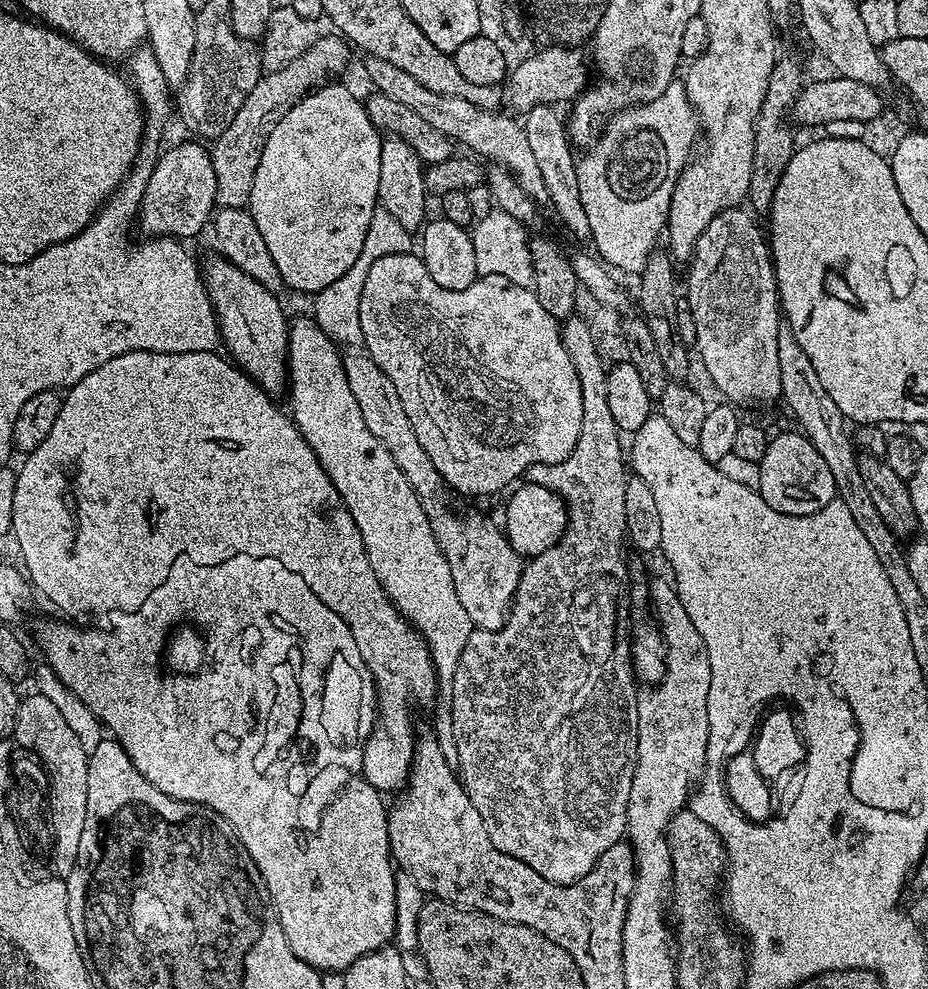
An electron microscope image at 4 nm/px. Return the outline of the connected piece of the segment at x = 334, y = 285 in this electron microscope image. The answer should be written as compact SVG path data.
M379 206L372 211L370 218L370 230L366 230L366 242L362 242L362 254L354 261L354 266L338 278L338 282L330 282L322 291L315 293L310 309L318 327L322 329L337 346L352 350L363 345L362 321L358 315L358 306L362 303L362 282L366 282L366 274L370 274L370 266L378 262L378 258L386 258L386 254L402 254L412 252L414 248L413 233L407 232L398 222L394 222L394 217L387 210Z

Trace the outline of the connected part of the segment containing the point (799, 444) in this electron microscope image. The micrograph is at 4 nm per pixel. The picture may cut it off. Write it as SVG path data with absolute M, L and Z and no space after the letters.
M796 430L791 436L788 432L780 432L773 435L766 446L766 454L762 454L760 459L760 486L759 494L768 504L774 506L774 510L785 512L791 516L805 516L806 514L818 514L822 506L826 506L830 501L837 499L836 483L834 474L830 474L830 466L822 462L822 454L814 450L814 446L808 441L803 432Z

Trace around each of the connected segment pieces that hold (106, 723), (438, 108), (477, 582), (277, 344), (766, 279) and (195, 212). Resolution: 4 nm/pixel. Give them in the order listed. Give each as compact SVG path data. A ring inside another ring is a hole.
M160 608L160 612L156 612L156 620L152 620L152 624L144 624L144 628L136 628L136 632L116 632L114 630L108 630L108 633L95 632L92 628L75 628L74 625L63 624L60 620L44 620L36 628L36 636L40 639L40 648L44 651L45 658L48 659L45 660L47 667L52 668L54 674L63 684L100 719L101 725L107 731L108 728L112 731L109 733L120 741L122 750L126 750L130 762L134 762L138 774L142 774L142 778L146 778L146 782L158 786L158 790L162 790L162 794L170 794L170 798L201 804L222 814L222 818L226 818L226 822L230 822L230 826L236 832L236 837L240 839L242 846L246 846L250 858L254 858L254 866L258 866L258 874L262 874L262 882L266 882L266 890L270 894L272 905L276 907L280 925L290 942L290 950L294 950L294 954L298 958L302 958L302 962L314 966L317 970L323 970L325 973L343 973L344 969L349 968L358 958L385 947L396 934L396 907L394 906L396 872L388 841L388 813L386 804L380 801L383 800L381 793L377 792L374 786L370 786L366 777L312 778L312 772L310 772L310 778L306 778L306 786L266 786L268 778L258 778L258 776L260 776L260 768L274 766L275 753L273 749L265 748L264 750L270 734L268 728L263 732L248 732L248 744L244 744L244 746L238 744L238 748L236 748L236 744L234 744L234 748L230 744L228 744L228 748L218 748L218 746L214 746L214 742L196 742L196 730L190 730L192 728L190 706L194 702L188 700L186 692L174 690L174 684L172 684L174 674L169 674L167 671L166 673L160 672L159 668L158 654L165 651L166 641L170 636L168 627L174 622L184 622L184 612L180 612L180 608L172 608L172 612L168 612L168 608Z
M368 56L368 76L377 91L386 94L396 102L408 106L416 111L426 122L452 139L457 145L464 145L467 151L482 157L494 160L507 171L515 175L516 180L524 191L538 204L548 201L546 184L539 173L538 162L535 161L534 150L527 141L523 125L511 115L504 115L501 111L486 111L474 106L462 98L450 98L449 95L435 94L432 90L415 81L410 74L398 70L398 66L390 66L390 62L382 62L382 58Z
M352 350L343 357L346 370L346 382L350 382L350 391L362 410L362 418L366 422L370 434L390 450L390 458L398 462L398 470L406 474L406 482L418 494L424 507L424 515L430 522L430 530L434 530L434 538L450 565L450 578L454 578L454 591L458 594L458 602L462 602L466 614L470 614L470 622L477 629L485 632L497 632L508 621L508 612L516 591L520 585L520 575L525 561L510 546L501 525L484 516L472 512L469 516L455 516L448 509L449 489L442 474L434 470L434 462L430 462L430 454L422 450L418 442L418 434L414 434L414 426L410 426L410 418L406 418L406 410L402 406L402 398L398 398L398 390L394 382L363 350Z
M215 258L202 268L204 285L216 315L216 325L220 328L223 347L228 347L227 355L236 367L257 384L260 389L276 398L288 387L288 325L289 317L284 317L280 296L266 290L260 282L254 282L248 274L242 274L238 266L229 260Z
M737 206L718 214L714 222L702 230L692 251L692 259L686 264L686 297L697 330L695 351L700 351L700 360L713 386L724 395L721 397L736 406L779 401L782 390L782 373L778 370L778 330L782 323L782 309L780 296L776 293L776 271L772 269L770 244L761 225L760 228L756 225L756 216L751 211L744 210Z
M189 142L173 144L160 154L154 170L150 174L150 182L146 182L146 194L142 198L138 213L138 228L152 238L196 236L203 228L205 231L206 225L214 215L214 209L217 207L217 190L218 178L214 176L211 151L200 144L189 144Z

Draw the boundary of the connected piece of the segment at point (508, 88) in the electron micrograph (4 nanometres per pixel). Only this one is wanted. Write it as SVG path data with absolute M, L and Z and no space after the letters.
M553 44L539 49L533 56L528 56L520 65L509 71L502 85L502 100L505 105L513 108L516 114L528 112L536 104L559 105L559 100L575 101L576 97L588 87L590 83L590 68L586 63L586 56L580 53L576 46Z

